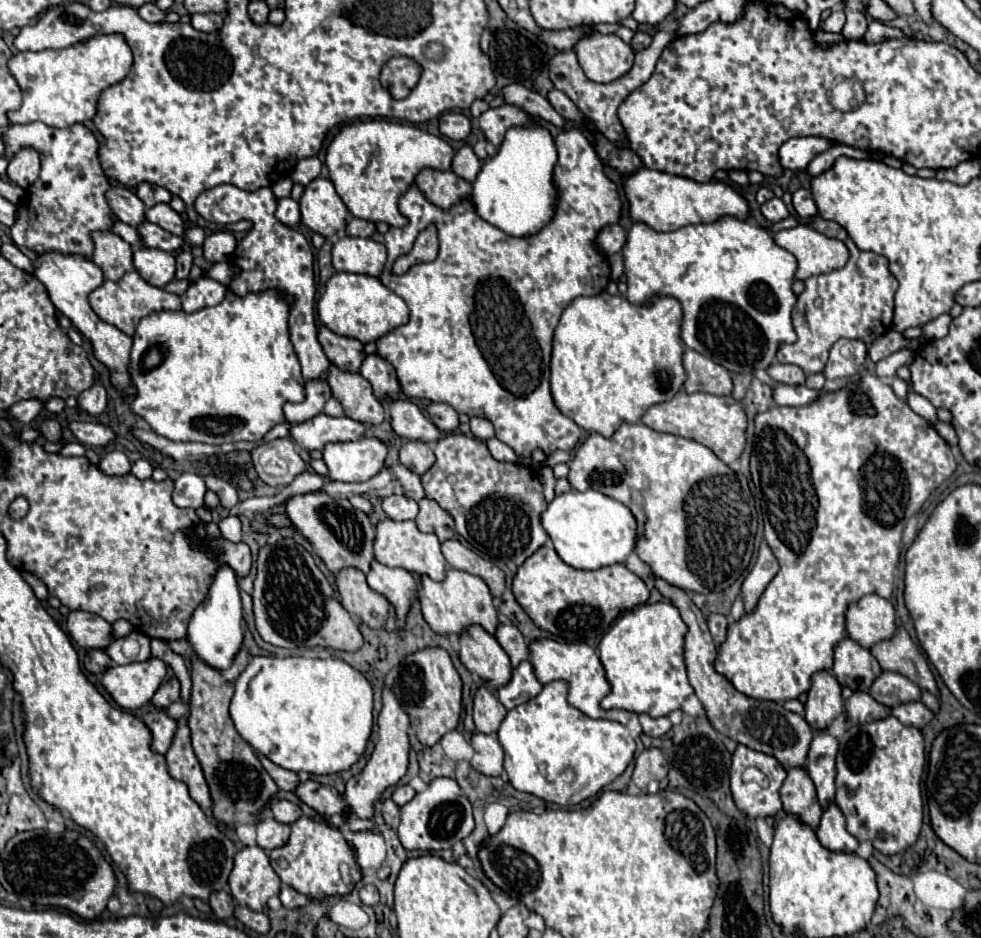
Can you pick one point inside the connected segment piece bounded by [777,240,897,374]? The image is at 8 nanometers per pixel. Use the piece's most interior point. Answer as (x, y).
(856, 302)

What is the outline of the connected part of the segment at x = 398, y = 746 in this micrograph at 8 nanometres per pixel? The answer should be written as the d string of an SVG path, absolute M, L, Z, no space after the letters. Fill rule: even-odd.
M387 684L383 686L383 708L379 712L377 726L379 726L379 740L375 744L375 750L373 750L367 766L347 782L347 790L343 794L349 810L359 818L371 818L373 816L373 804L379 798L379 794L387 786L397 784L407 772L407 756L409 756L409 750L411 750L409 736L407 736L409 714L405 714L405 710L401 710L397 696L393 694L393 690Z

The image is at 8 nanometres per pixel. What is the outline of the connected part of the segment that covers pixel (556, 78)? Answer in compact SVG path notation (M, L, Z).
M661 30L661 32L657 32L657 34L653 36L649 48L635 53L635 63L631 70L625 74L625 76L608 84L591 82L591 80L585 76L585 72L581 70L581 66L579 66L575 54L573 54L573 50L559 52L559 54L551 56L551 60L549 60L549 78L551 78L551 82L553 82L553 86L555 86L557 90L565 92L565 94L571 98L571 102L573 102L587 118L591 118L591 120L595 122L597 130L599 130L607 140L611 140L611 142L621 142L621 140L625 140L625 130L623 130L623 126L621 126L621 122L619 122L619 118L617 118L617 108L619 108L619 104L621 104L635 88L639 88L643 82L649 80L649 76L653 74L655 64L657 64L659 56L661 56L663 48L671 43L671 40L675 40L675 38L677 38L677 32L675 32L675 30Z

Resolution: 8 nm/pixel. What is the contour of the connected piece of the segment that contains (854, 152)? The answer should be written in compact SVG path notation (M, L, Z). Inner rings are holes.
M831 144L831 148L829 150L825 150L825 152L821 152L821 154L817 154L811 162L809 162L809 166L807 166L807 172L811 174L811 176L815 176L815 174L821 174L821 172L825 172L827 168L831 168L833 166L833 162L839 158L839 156L849 156L849 158L869 158L869 154L865 152L865 150L859 150L859 148L851 148L851 146L845 146L845 144Z

